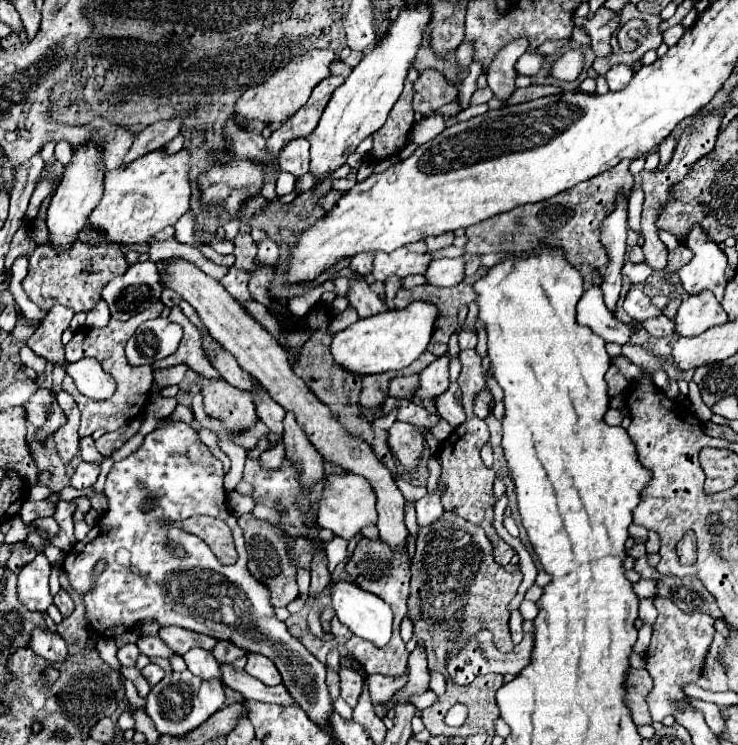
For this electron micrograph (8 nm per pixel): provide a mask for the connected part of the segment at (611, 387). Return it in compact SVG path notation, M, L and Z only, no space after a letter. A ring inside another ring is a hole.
M611 360L611 364L609 364L609 370L607 370L607 374L605 374L605 380L607 380L607 394L609 394L611 398L617 396L617 394L621 394L621 390L629 384L629 382L625 380L625 376L619 374L617 366L613 366L613 360Z

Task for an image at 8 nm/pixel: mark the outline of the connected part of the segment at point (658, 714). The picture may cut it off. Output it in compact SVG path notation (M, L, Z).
M657 596L653 602L659 614L653 624L653 636L647 650L647 672L653 678L653 690L647 694L647 706L651 718L655 722L661 722L665 716L673 716L675 702L679 698L685 698L681 686L699 680L703 658L715 636L715 620L701 612L685 614L675 606L675 602L671 602L671 598Z

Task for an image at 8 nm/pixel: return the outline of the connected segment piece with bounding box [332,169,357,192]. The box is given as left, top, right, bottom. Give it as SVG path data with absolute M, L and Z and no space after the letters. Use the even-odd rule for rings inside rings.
M353 170L346 178L334 179L332 182L332 188L334 190L348 191L357 183L357 170Z

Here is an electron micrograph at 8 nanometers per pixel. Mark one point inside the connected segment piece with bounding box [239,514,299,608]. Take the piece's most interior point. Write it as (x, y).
(270, 562)

